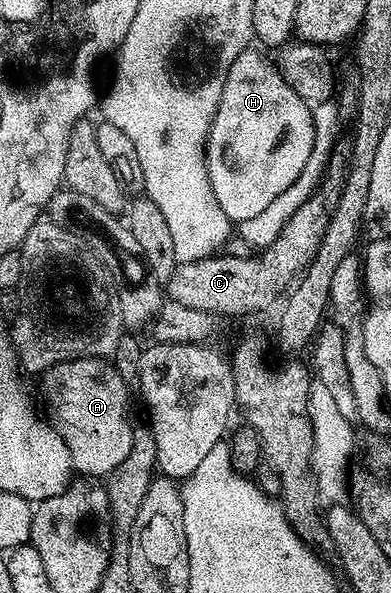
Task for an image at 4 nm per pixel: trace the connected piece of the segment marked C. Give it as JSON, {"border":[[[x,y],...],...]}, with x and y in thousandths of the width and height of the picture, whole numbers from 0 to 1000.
{"border":[[[857,248],[849,253],[826,298],[803,317],[801,327],[737,369],[706,406],[670,422],[673,433],[542,430],[450,445],[437,472],[422,481],[435,506],[473,518],[494,518],[494,524],[524,524],[542,531],[573,528],[581,535],[652,528],[660,521],[698,513],[714,499],[716,506],[795,447],[821,417],[862,339],[872,336],[893,265],[870,251]]]}

